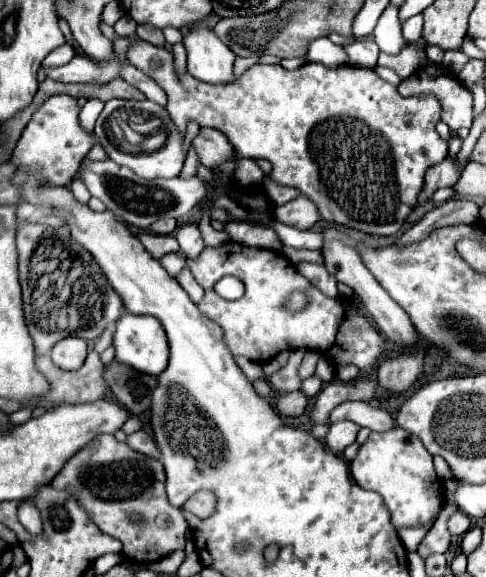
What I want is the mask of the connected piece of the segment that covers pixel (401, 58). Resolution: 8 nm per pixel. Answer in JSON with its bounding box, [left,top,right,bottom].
[378,42,426,78]

